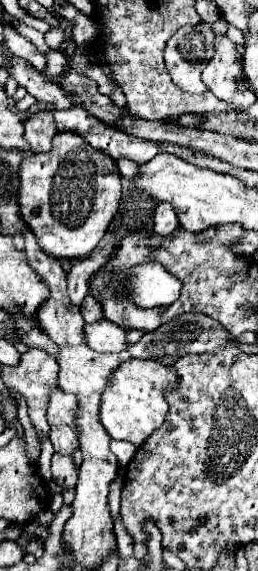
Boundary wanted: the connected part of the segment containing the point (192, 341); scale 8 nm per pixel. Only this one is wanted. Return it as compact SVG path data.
M184 313L176 319L172 319L170 323L160 325L156 331L146 333L138 343L130 345L128 351L132 357L138 357L138 359L150 359L150 361L158 361L162 365L172 365L178 361L178 357L182 357L186 353L206 353L206 351L212 353L218 349L218 345L224 345L228 341L230 341L228 331L212 317L206 317L200 313L196 313L196 315Z

